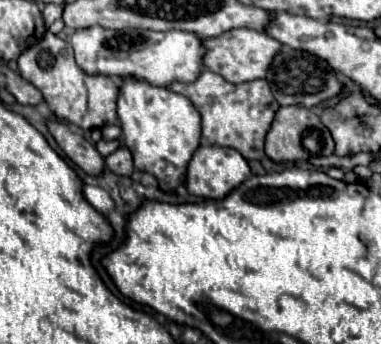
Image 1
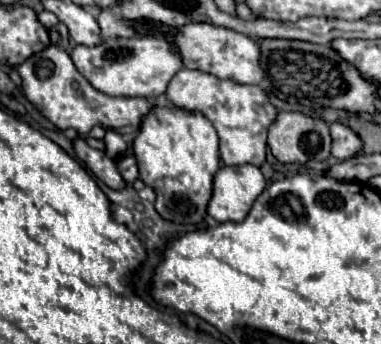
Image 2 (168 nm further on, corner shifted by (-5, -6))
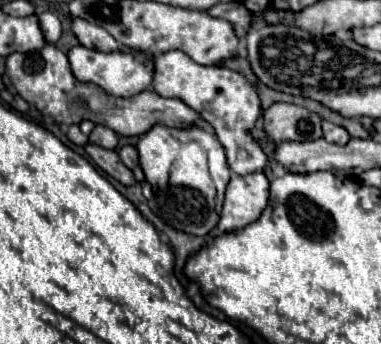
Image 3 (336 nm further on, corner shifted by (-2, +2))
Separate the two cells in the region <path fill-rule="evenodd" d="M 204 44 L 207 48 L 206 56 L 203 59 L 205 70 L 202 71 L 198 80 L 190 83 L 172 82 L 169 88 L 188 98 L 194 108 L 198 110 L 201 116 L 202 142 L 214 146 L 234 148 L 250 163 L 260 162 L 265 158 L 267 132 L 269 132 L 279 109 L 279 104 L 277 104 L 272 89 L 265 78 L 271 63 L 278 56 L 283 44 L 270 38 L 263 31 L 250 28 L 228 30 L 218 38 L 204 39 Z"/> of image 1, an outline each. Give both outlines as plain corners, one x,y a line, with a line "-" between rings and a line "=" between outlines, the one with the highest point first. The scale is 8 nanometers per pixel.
250,28
228,30
218,38
204,39
204,44
207,48
203,59
205,69
220,74
222,78
232,83
265,79
271,63
274,62
283,45
263,31
=
205,69
198,80
190,83
172,82
170,90
188,98
201,116
202,142
234,148
250,163
265,158
267,132
279,109
267,80
232,83
220,74

